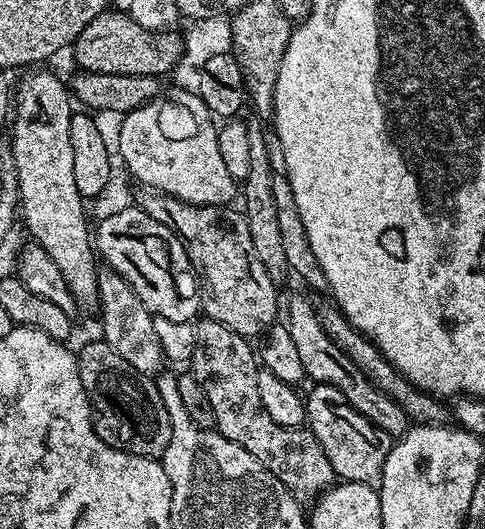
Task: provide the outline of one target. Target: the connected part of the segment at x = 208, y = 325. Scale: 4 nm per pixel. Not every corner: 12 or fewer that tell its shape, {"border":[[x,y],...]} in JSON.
{"border":[[200,318],[190,375],[215,431],[254,454],[302,506],[337,483],[307,427],[278,426],[258,356]]}

